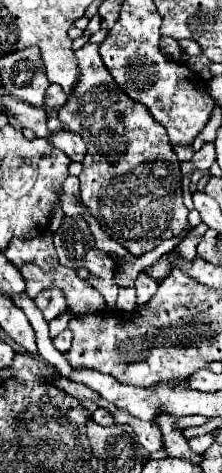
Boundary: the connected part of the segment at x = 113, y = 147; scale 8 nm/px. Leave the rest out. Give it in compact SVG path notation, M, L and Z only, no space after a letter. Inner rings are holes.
M86 43L76 51L80 83L58 111L58 119L82 137L88 133L90 149L78 177L84 205L112 239L126 247L134 257L140 257L160 245L160 241L182 235L186 229L188 209L182 203L180 175L174 175L174 171L180 169L180 163L168 143L166 129L156 123L140 103L134 103L116 87L100 59L98 47L98 43ZM116 117L118 123L112 129L112 119ZM104 119L110 121L110 127L98 131L96 123L102 123Z

